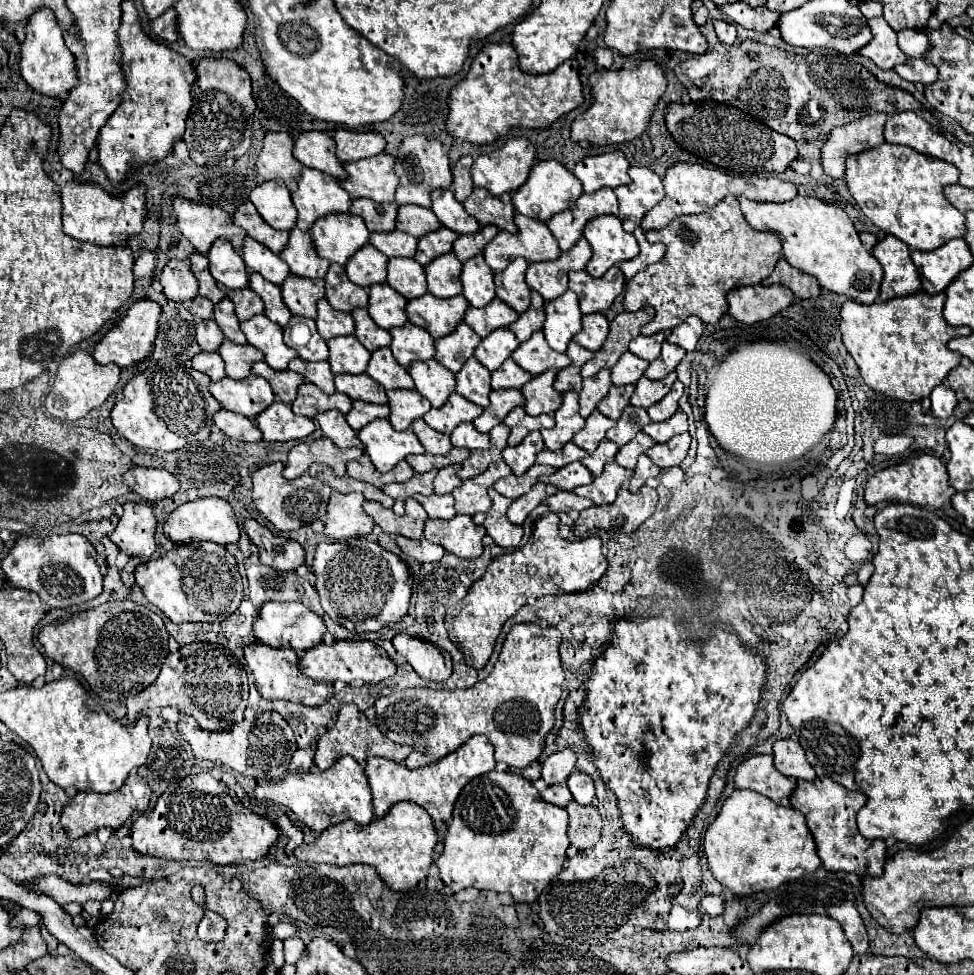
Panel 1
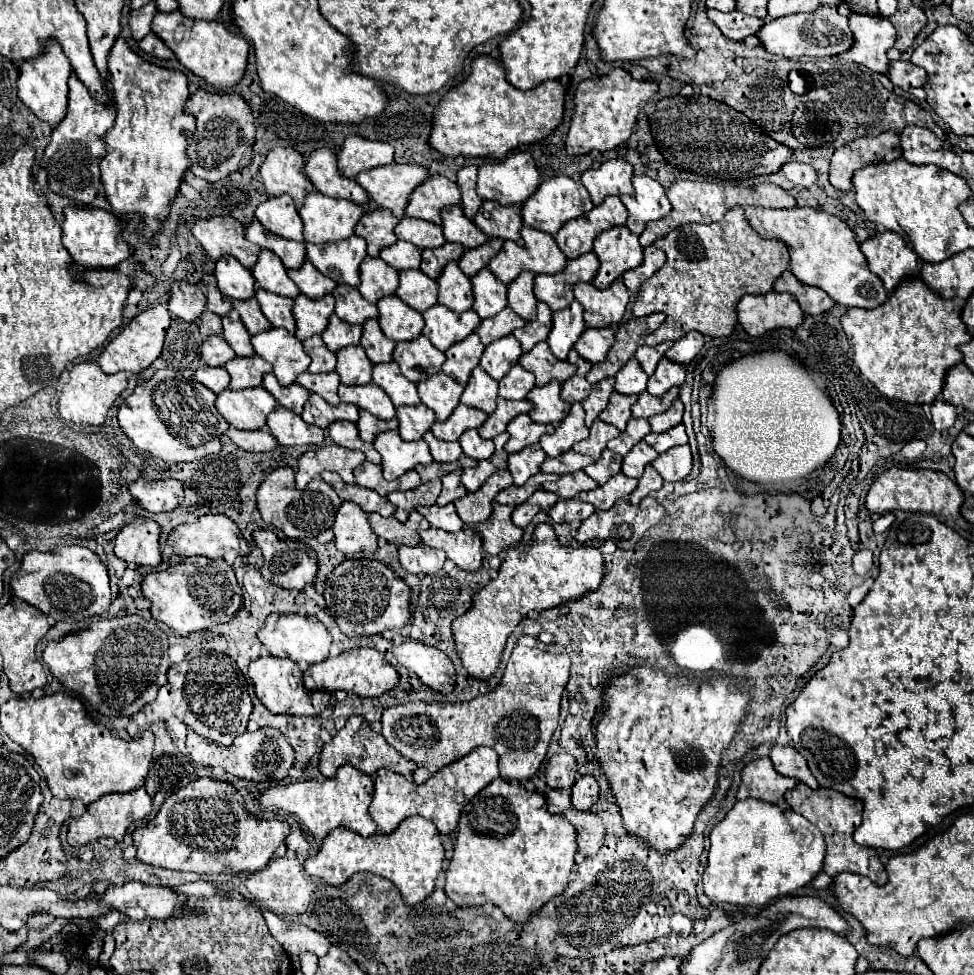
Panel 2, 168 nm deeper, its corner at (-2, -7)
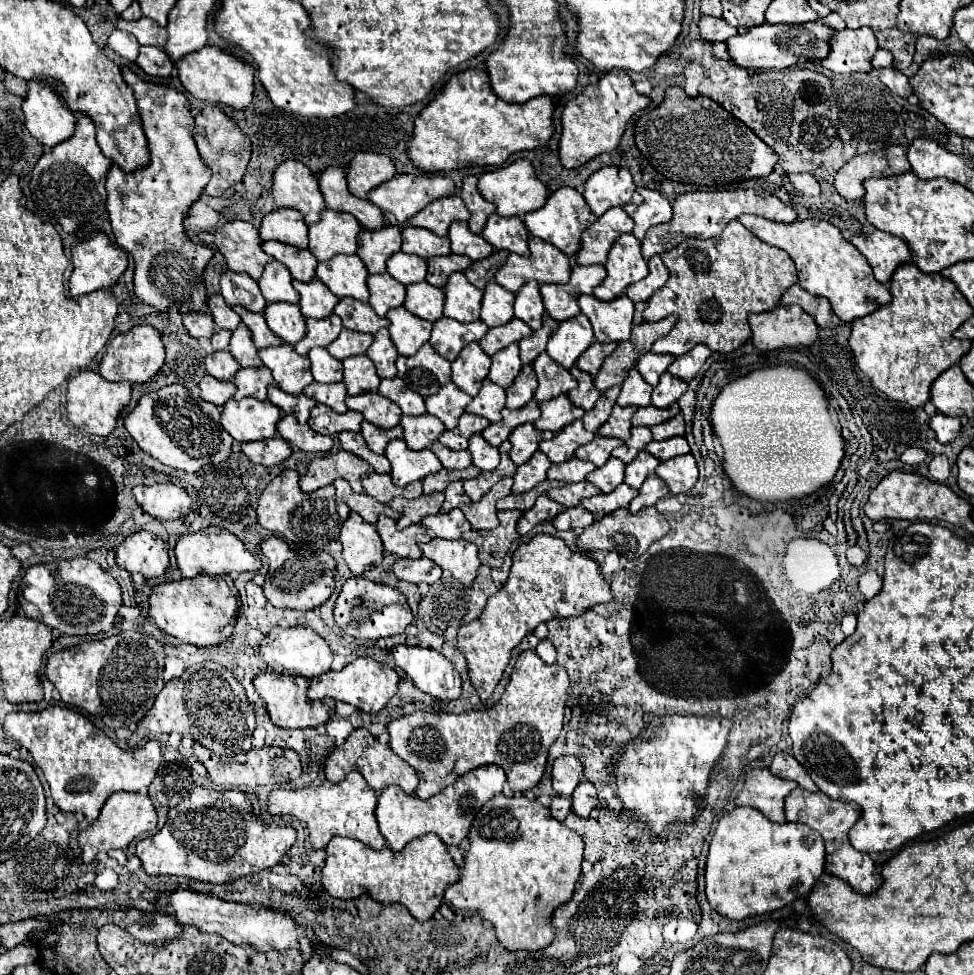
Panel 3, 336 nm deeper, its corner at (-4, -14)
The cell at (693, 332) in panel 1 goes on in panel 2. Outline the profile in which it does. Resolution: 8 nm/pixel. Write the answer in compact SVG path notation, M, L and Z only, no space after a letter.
M689 332L689 336L683 336L681 340L677 340L677 342L669 348L669 352L665 352L665 356L667 356L671 362L675 362L675 364L687 366L687 364L699 354L699 350L703 348L703 344L705 344L705 336L703 336L703 334L699 334L699 332Z

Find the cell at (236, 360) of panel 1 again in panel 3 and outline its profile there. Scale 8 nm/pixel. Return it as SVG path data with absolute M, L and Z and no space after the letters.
M249 367L249 369L239 369L233 377L233 383L237 385L235 399L255 397L259 401L265 401L267 387L275 385L275 379L267 367Z

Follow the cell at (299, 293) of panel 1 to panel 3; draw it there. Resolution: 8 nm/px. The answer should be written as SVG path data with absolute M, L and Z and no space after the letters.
M335 313L327 319L305 319L305 323L307 323L307 333L295 345L295 351L299 355L307 355L309 349L313 349L313 347L327 347L329 343L333 343L333 339L343 329L341 319Z

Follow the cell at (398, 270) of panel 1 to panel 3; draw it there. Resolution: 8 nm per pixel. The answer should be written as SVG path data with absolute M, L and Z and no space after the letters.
M427 281L407 285L407 297L405 297L403 305L413 315L433 323L443 315L443 303L445 303L445 291L443 289L433 287Z

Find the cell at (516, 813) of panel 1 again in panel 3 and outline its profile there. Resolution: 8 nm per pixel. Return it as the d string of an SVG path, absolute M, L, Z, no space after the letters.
M495 795L487 805L481 807L469 829L471 849L465 855L465 865L457 883L445 889L445 903L457 909L479 911L483 919L491 921L497 939L509 951L529 949L537 951L551 943L555 931L551 925L551 913L555 907L567 903L573 895L575 883L581 875L583 861L583 839L567 829L563 823L551 817L549 809L537 801L529 801L523 795Z

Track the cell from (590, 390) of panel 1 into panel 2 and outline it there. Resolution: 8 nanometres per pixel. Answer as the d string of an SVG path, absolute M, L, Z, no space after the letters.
M605 378L601 380L597 386L593 386L591 394L583 400L583 408L585 408L585 424L591 426L593 420L599 416L599 412L605 410L605 406L609 404L609 396L613 392L613 384L615 384L615 378Z

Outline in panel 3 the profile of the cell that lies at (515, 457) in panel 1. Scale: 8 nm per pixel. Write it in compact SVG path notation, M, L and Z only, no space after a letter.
M535 451L533 457L517 467L517 473L513 477L513 493L525 493L531 487L535 487L537 483L545 481L545 473L549 469L551 461L547 459L547 455L543 451Z

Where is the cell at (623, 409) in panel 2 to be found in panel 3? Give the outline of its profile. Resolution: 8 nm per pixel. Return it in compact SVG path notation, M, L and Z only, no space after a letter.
M615 405L613 407L613 413L611 417L601 425L599 429L599 435L605 435L605 437L617 437L617 439L623 439L627 441L629 439L629 429L631 429L631 417L637 409L633 405L629 407L621 407L621 405Z

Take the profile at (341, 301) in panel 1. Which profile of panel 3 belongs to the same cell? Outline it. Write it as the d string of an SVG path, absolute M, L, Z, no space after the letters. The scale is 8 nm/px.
M343 297L335 305L335 313L341 317L345 329L361 331L361 333L377 333L381 327L387 327L389 321L385 317L379 317L369 303Z

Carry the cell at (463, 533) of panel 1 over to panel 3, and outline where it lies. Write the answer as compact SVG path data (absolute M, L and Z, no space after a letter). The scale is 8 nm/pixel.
M431 539L429 543L421 543L421 551L427 559L435 561L441 569L449 571L467 587L477 577L477 567L481 565L477 557L477 547L465 539Z

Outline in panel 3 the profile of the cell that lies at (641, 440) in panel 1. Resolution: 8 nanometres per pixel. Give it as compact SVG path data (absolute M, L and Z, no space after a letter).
M641 451L637 455L635 461L631 461L627 467L625 467L625 483L639 489L643 485L643 481L655 471L655 467L659 465L659 461L647 453L647 451Z

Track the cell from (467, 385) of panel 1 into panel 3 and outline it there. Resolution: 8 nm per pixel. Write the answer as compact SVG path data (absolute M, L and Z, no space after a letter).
M485 379L481 385L481 391L473 397L473 401L465 407L465 411L473 415L481 415L491 423L497 423L501 419L503 407L505 407L505 389Z

